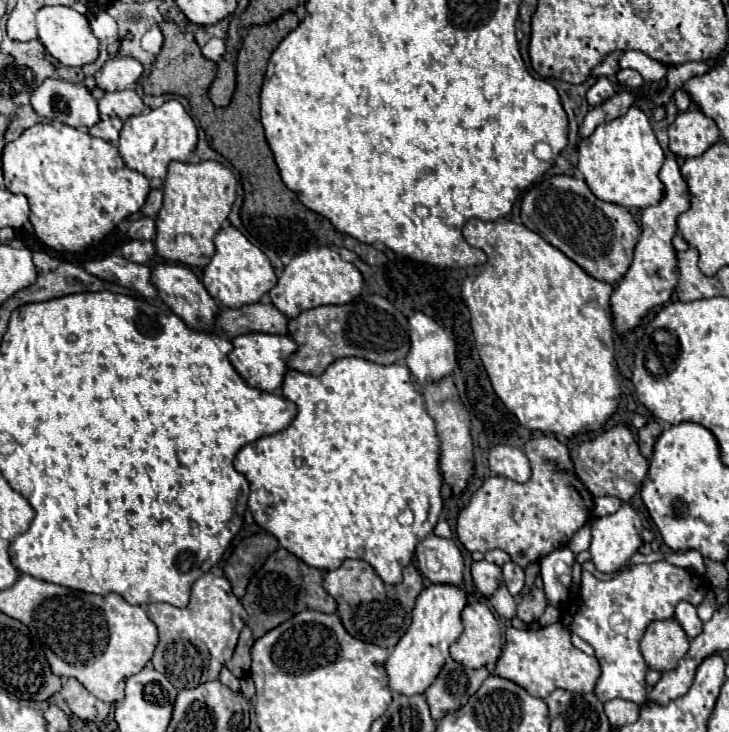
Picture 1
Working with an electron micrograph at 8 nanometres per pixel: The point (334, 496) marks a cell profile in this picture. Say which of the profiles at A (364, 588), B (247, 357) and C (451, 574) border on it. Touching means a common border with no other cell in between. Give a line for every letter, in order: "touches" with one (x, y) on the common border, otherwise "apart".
A: touches (373, 570)
B: touches (283, 379)
C: touches (417, 545)

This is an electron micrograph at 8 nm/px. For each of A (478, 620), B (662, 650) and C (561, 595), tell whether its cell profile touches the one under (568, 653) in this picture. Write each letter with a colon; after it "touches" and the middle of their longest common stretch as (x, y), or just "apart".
A: touches (501, 649)
B: apart
C: apart

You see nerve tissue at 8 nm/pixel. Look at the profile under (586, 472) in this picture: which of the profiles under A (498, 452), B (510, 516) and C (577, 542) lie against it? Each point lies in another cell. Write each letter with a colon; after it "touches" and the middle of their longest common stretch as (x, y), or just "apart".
A: apart
B: touches (576, 476)
C: apart

